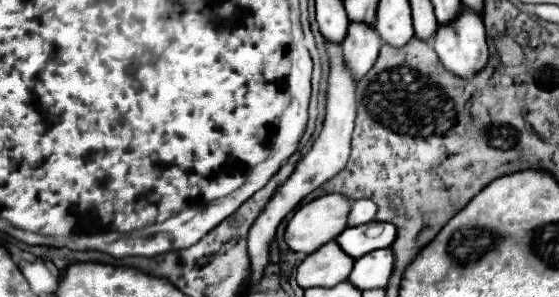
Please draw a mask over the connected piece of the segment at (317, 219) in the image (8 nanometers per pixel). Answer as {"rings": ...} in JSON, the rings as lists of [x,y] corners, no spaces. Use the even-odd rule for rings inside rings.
{"rings":[[[333,193],[333,195],[323,195],[319,199],[313,199],[301,207],[297,207],[295,215],[291,217],[291,221],[287,223],[285,229],[285,243],[289,245],[291,251],[295,253],[313,253],[319,247],[323,247],[325,243],[333,241],[345,227],[347,227],[347,215],[351,209],[351,201],[347,201],[343,195]]]}

